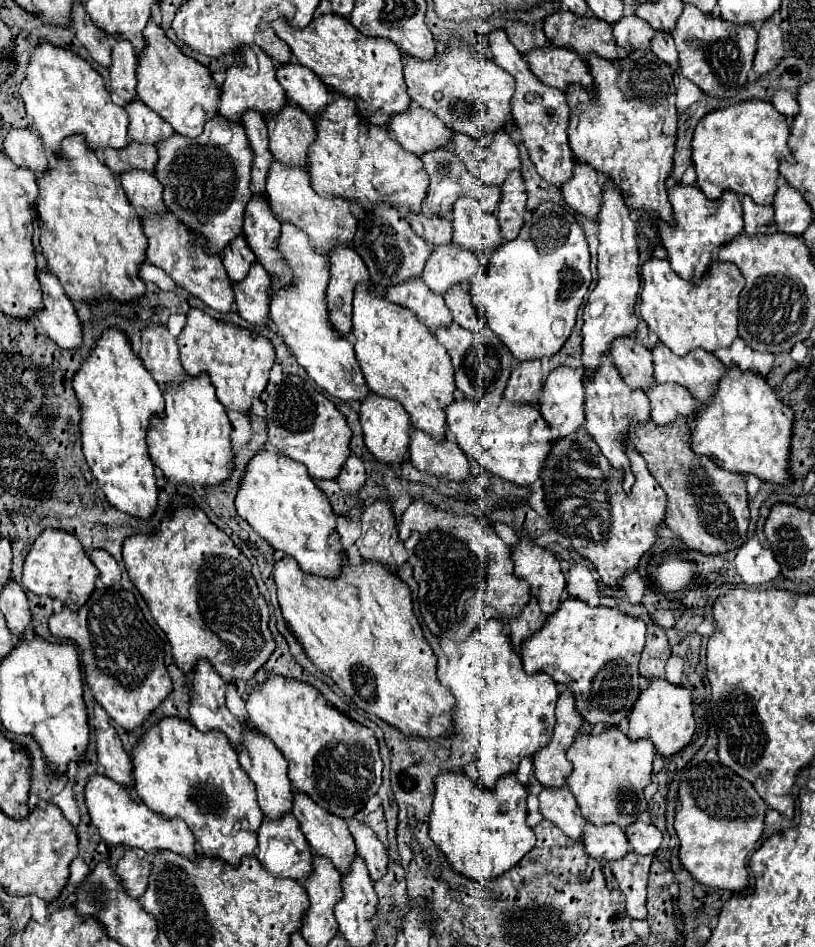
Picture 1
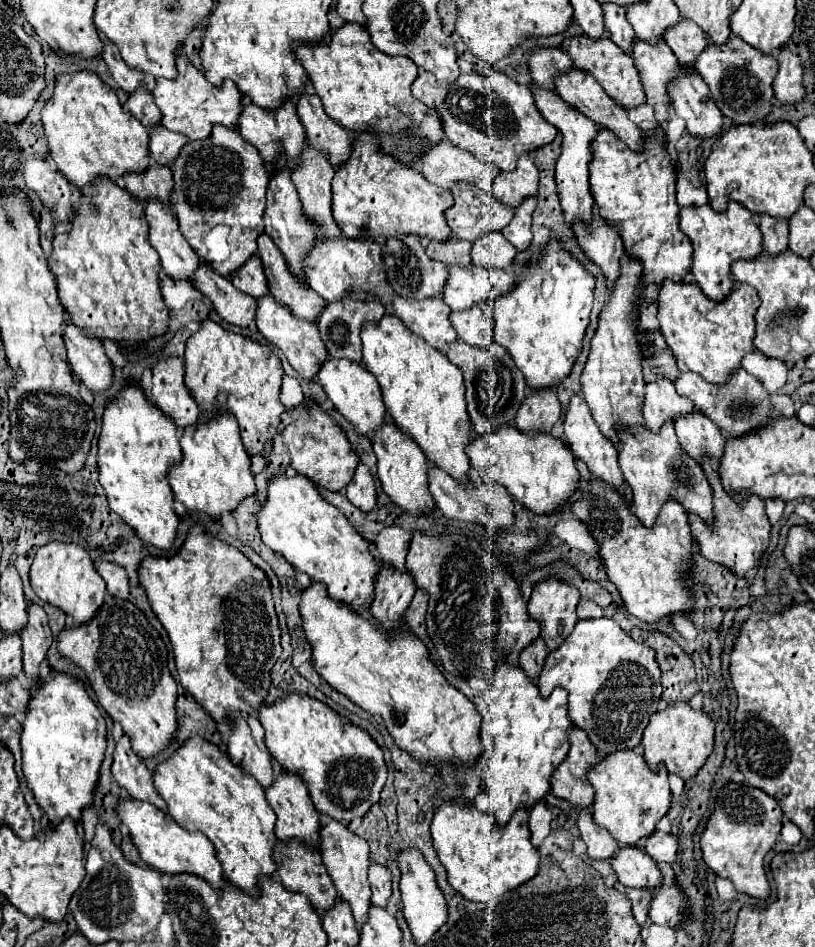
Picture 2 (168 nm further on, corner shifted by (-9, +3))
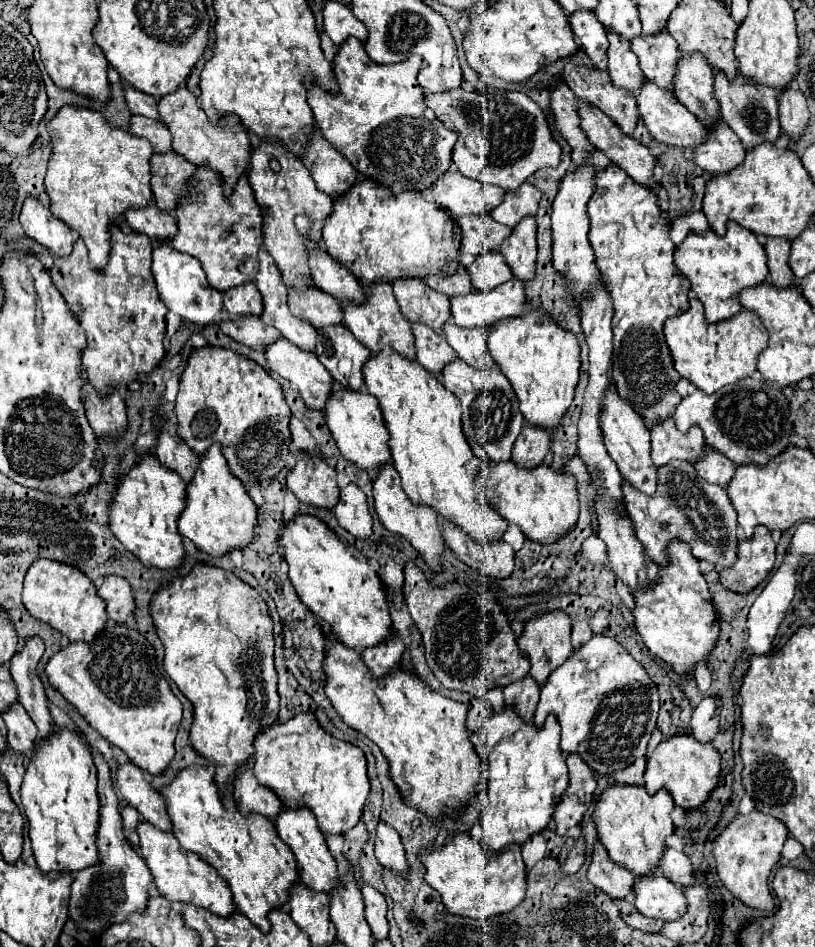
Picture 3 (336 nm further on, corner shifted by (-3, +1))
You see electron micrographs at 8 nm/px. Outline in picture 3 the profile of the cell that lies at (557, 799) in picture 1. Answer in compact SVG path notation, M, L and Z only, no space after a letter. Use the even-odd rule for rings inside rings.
M600 842L596 844L592 864L588 868L588 880L594 888L616 900L626 900L632 896L632 888L636 884L636 878L630 872L622 872L622 868L614 868L614 864L610 864L606 848L602 848Z

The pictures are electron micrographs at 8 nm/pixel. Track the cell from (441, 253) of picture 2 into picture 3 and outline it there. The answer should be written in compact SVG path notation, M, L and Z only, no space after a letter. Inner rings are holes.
M460 266L454 276L446 276L446 278L442 278L442 276L426 276L424 282L428 284L428 288L432 288L436 292L442 292L448 298L454 298L454 296L462 296L462 294L470 294L472 292L470 276L464 270L464 266Z

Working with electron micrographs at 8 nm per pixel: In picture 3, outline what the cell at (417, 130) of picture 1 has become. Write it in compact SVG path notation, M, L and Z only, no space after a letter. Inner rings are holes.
M454 170L442 176L442 180L438 180L438 184L434 184L434 190L430 188L428 194L454 220L472 214L488 216L504 200L502 188L478 184L474 180L464 180L464 176Z

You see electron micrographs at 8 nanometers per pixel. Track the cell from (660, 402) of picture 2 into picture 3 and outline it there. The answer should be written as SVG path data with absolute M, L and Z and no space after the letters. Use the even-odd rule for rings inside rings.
M672 418L652 426L652 462L660 468L670 460L696 462L704 454L704 436L700 428L692 428L688 434L678 432Z

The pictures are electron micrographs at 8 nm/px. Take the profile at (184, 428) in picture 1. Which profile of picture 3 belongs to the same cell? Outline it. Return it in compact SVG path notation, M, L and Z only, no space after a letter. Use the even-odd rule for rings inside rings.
M218 444L200 458L198 472L194 476L194 484L188 486L186 492L186 508L178 520L178 530L184 538L188 538L198 550L218 558L226 556L232 550L244 550L256 536L256 506L246 494L240 480L230 476L226 458L222 456Z

